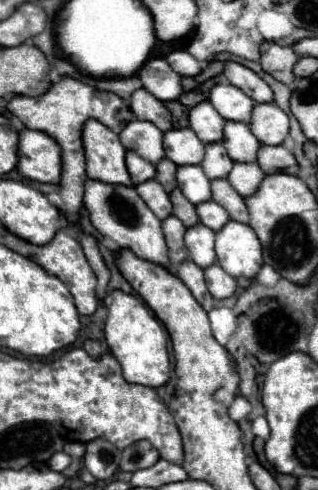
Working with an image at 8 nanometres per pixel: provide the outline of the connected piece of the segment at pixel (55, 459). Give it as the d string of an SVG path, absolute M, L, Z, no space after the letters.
M56 453L56 455L52 455L52 459L48 461L48 467L50 467L52 471L64 471L68 465L70 465L70 457L68 457L66 453Z

